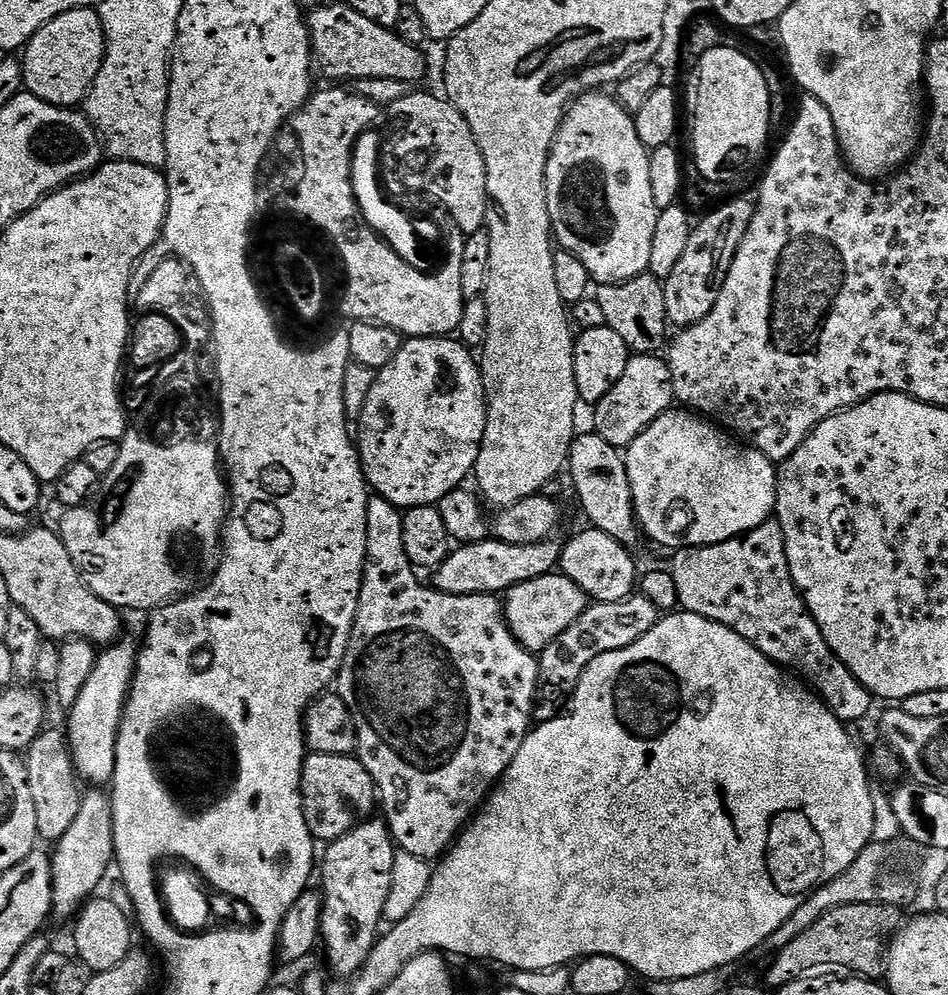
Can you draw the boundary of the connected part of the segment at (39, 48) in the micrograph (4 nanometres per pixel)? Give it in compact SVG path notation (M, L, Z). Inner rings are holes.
M95 7L66 10L66 14L58 14L22 49L22 84L27 92L42 98L42 102L53 104L59 108L71 108L79 105L92 88L94 78L98 78L98 70L102 70L104 61L104 27L100 21L99 11Z

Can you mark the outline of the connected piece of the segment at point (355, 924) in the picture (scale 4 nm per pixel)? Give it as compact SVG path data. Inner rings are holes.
M380 818L365 820L325 848L328 849L325 852L323 849L318 864L318 880L320 876L324 883L324 913L320 923L322 952L324 948L328 955L327 971L336 975L333 977L351 978L362 970L366 958L370 958L370 950L376 945L398 849L387 823Z

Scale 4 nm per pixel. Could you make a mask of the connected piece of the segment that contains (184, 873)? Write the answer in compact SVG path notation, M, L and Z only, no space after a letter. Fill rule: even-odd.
M162 854L155 859L156 868L151 878L154 890L158 892L158 902L162 905L164 919L179 935L200 938L205 934L230 934L228 922L232 920L249 920L250 908L246 908L246 897L228 892L218 886L215 878L208 878L205 868L181 855Z

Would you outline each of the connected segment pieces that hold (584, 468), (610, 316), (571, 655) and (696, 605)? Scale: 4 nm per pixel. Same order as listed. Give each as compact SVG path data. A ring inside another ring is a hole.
M595 431L577 435L572 441L572 450L566 465L567 475L572 475L572 484L576 487L576 496L580 499L580 508L584 511L587 523L593 528L618 538L618 542L635 546L642 540L639 524L636 523L636 511L632 505L632 491L628 466L621 449L610 446L606 438L597 436Z
M646 271L641 276L635 276L621 284L599 285L595 289L594 298L598 306L602 306L607 328L622 337L622 342L626 342L629 353L656 354L669 343L670 325L666 314L664 286L651 272Z
M639 594L627 596L622 602L589 603L587 610L539 653L541 685L549 684L556 692L571 693L594 658L602 658L602 654L607 652L634 646L638 638L650 634L661 616L654 602Z
M771 518L752 532L734 540L718 542L717 544L703 544L700 548L681 548L673 551L670 571L674 578L674 586L678 586L679 607L686 612L693 612L702 618L710 618L730 630L734 630L746 642L750 642L766 658L770 658L789 673L795 674L805 685L823 700L826 707L844 721L845 725L852 726L855 720L864 720L872 712L874 697L846 666L826 646L822 638L822 630L818 630L818 622L804 605L804 597L796 589L792 581L790 566L786 558L786 542L782 534L780 521Z

